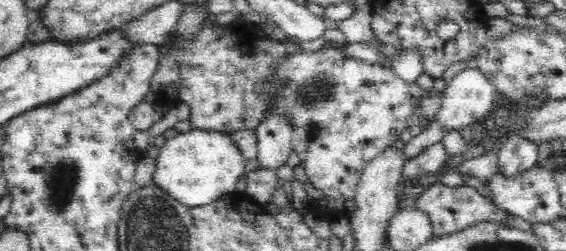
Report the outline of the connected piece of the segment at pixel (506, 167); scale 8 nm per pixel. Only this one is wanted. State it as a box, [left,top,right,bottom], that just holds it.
[498,135,538,179]

